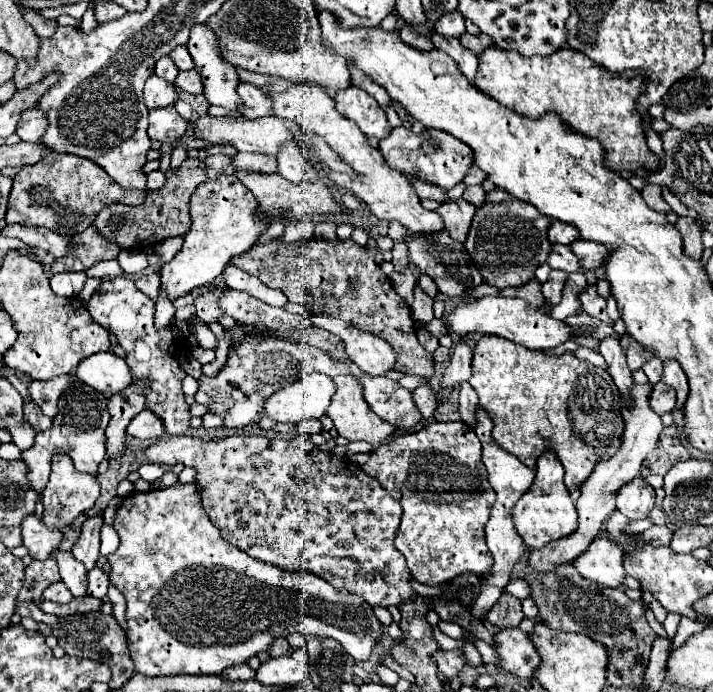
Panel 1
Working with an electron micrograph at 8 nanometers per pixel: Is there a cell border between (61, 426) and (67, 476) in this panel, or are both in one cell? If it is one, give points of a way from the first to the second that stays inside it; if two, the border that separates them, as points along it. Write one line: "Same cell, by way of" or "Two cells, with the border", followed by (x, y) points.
Two cells, with the border (40, 496), (48, 483), (51, 474), (51, 459), (54, 457), (54, 454), (67, 454), (72, 458), (78, 472), (88, 473), (96, 477)

